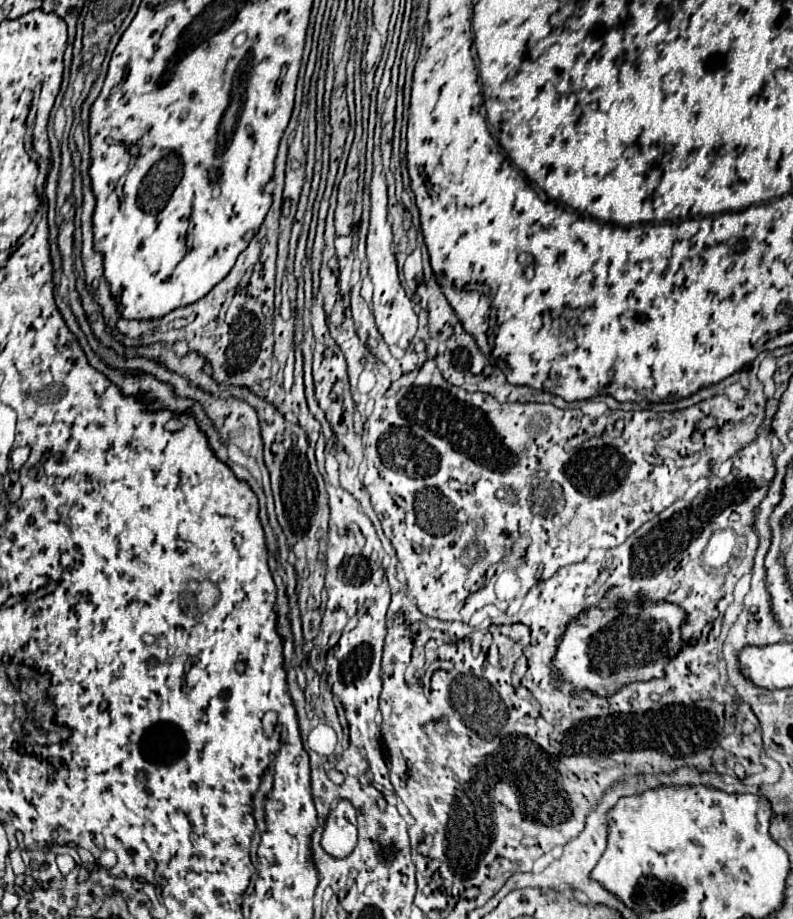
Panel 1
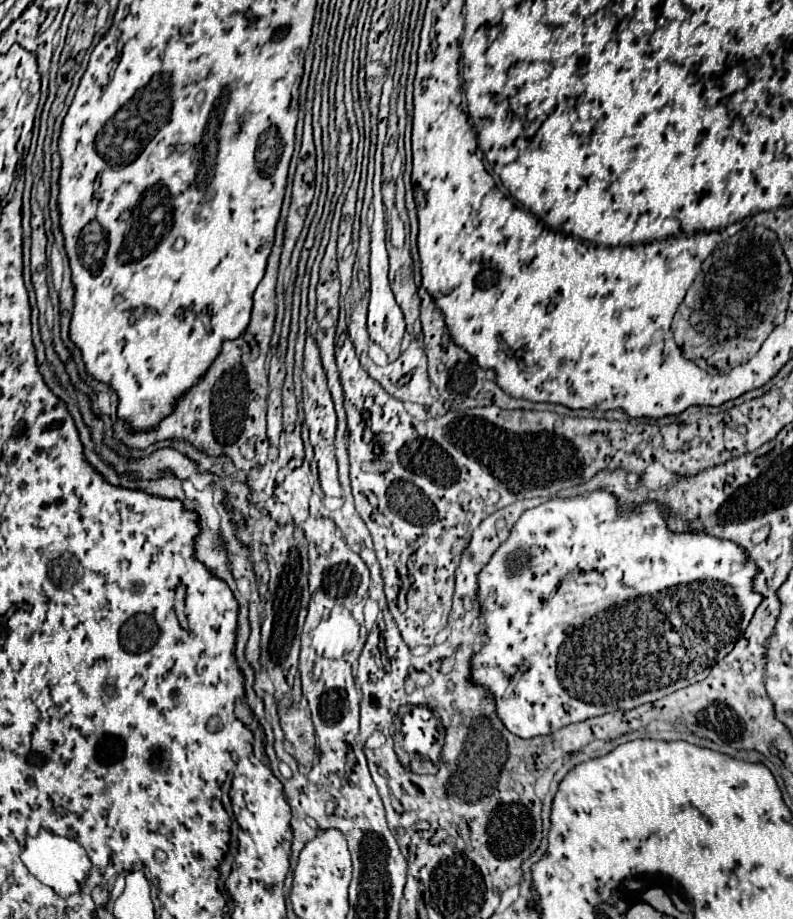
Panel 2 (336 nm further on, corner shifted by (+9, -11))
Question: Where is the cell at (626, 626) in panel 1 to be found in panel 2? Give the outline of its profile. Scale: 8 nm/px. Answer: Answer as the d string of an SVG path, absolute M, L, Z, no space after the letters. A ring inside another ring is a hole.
M596 489L574 497L554 497L538 507L524 511L512 527L508 541L500 545L488 565L478 573L478 585L494 585L496 601L494 609L486 613L488 643L482 645L482 649L470 659L470 683L484 687L494 697L498 719L510 733L522 739L548 735L570 723L580 723L610 711L634 709L638 705L656 701L682 687L706 679L710 669L734 649L734 643L744 635L752 613L762 601L762 595L754 591L752 583L756 573L758 569L752 565L748 553L734 541L712 537L704 531L670 531L664 519L664 507L658 501L644 501L636 507L620 509L618 497L606 489Z

